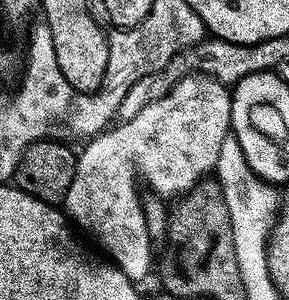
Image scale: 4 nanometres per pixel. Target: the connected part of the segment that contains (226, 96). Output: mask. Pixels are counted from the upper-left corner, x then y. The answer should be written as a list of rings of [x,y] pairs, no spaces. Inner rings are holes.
[[[193,74],[179,80],[171,90],[162,98],[158,98],[158,102],[150,102],[150,106],[146,106],[138,114],[134,114],[134,118],[117,123],[115,126],[109,127],[98,136],[91,137],[87,141],[88,144],[84,149],[79,149],[76,157],[76,169],[74,170],[74,182],[70,182],[70,190],[66,194],[63,207],[66,209],[67,215],[70,217],[71,223],[77,229],[85,228],[102,247],[105,248],[107,259],[115,264],[117,268],[122,270],[122,274],[126,274],[126,278],[130,278],[133,282],[141,282],[148,276],[148,271],[152,268],[152,255],[154,249],[152,247],[151,238],[147,236],[146,218],[140,209],[140,192],[136,188],[136,172],[144,175],[147,187],[157,195],[163,198],[179,198],[185,192],[189,192],[198,181],[205,179],[215,169],[218,162],[218,154],[222,154],[222,142],[226,142],[226,138],[230,135],[232,127],[232,93],[229,85],[223,84],[220,80],[215,80],[213,76],[203,74]]]

